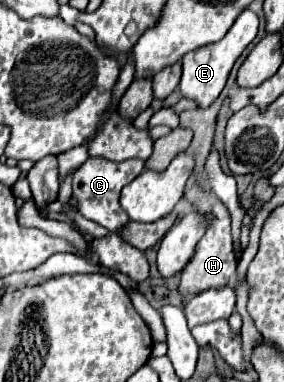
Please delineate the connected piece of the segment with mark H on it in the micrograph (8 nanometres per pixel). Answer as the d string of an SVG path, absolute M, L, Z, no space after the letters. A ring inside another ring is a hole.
M190 187L190 189L186 189L184 197L194 205L194 209L200 209L202 213L212 211L214 223L208 227L206 235L196 245L196 253L192 255L192 261L180 271L178 291L182 295L198 295L200 291L206 291L206 289L222 289L224 285L230 283L230 279L236 273L236 259L232 253L232 235L230 235L230 213L226 211L226 207L218 201L218 197L210 189L204 191L200 187Z

